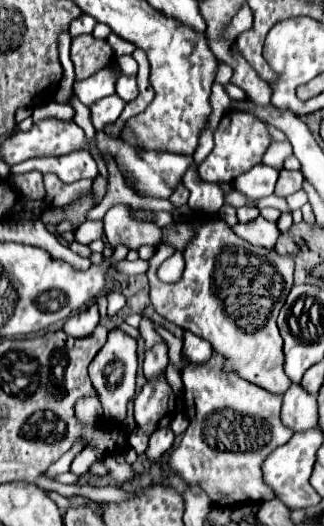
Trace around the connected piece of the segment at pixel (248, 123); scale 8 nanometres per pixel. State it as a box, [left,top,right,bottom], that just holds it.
[199,111,271,183]

